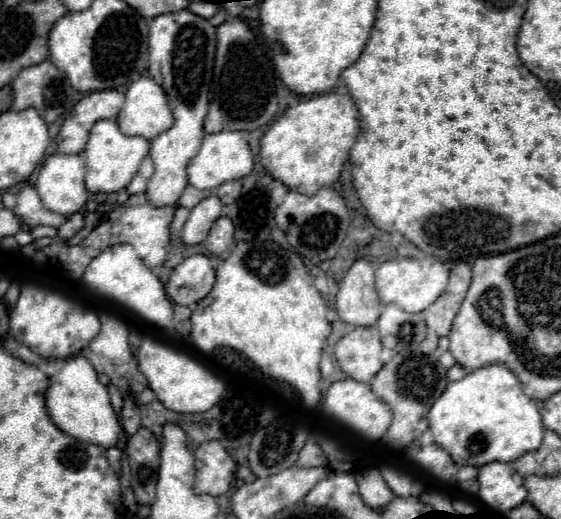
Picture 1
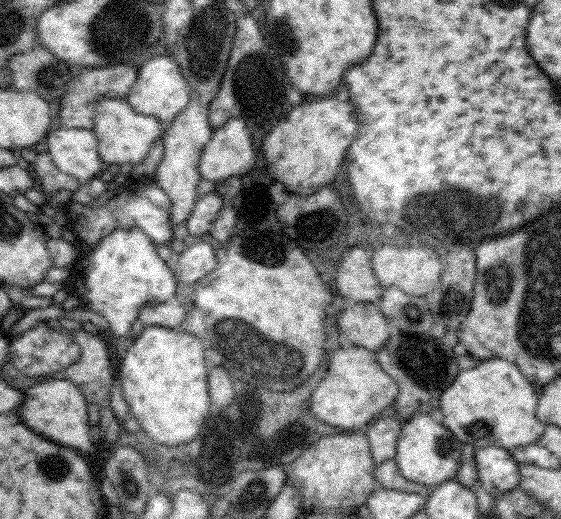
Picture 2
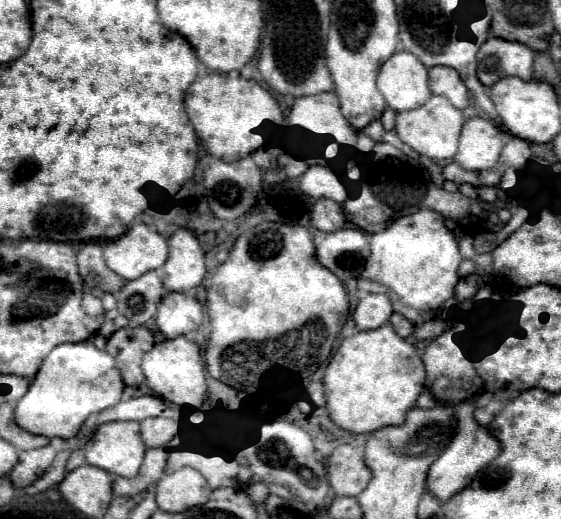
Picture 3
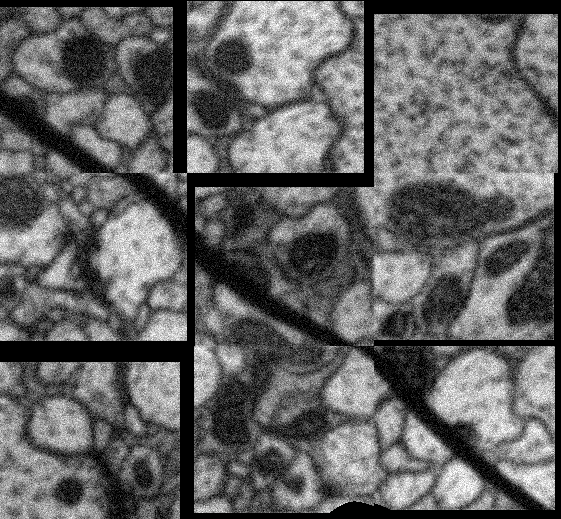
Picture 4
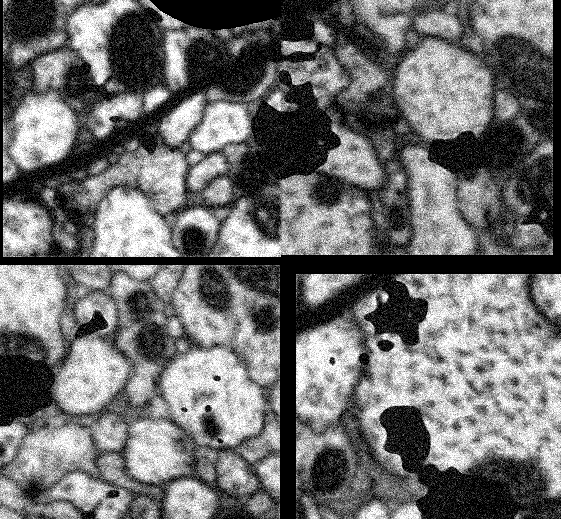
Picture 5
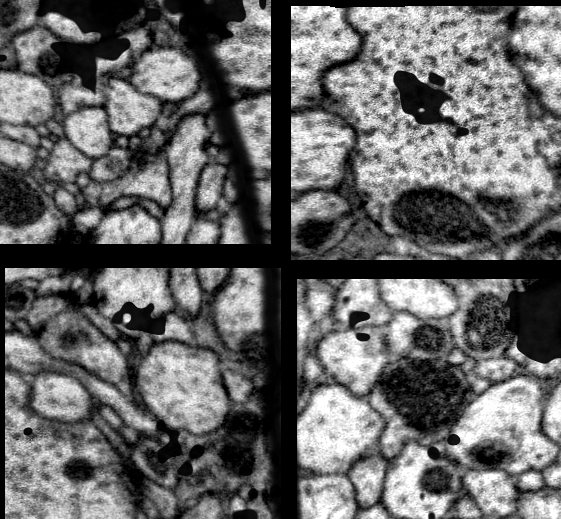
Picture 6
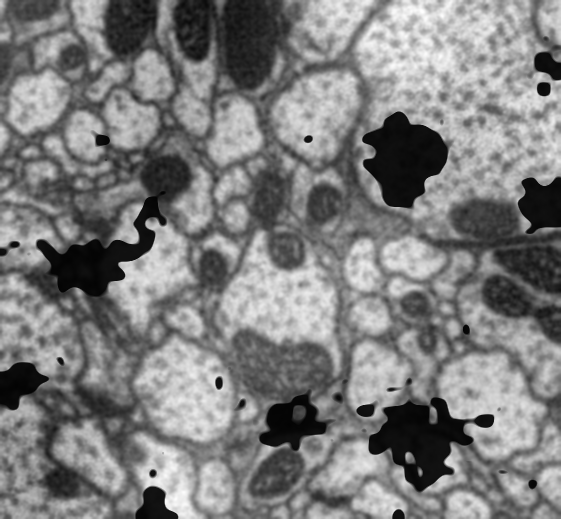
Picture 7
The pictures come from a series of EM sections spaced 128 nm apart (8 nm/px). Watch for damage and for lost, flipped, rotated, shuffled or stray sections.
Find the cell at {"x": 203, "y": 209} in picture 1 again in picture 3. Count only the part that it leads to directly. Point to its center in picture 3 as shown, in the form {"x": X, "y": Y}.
{"x": 317, "y": 182}

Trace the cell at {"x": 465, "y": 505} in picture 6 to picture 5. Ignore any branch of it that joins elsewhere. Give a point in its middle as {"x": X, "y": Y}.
{"x": 206, "y": 470}

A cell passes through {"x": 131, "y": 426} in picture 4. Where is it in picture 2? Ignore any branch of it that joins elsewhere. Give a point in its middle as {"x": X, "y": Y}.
{"x": 120, "y": 408}

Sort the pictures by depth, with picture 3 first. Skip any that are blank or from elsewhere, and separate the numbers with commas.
3, 7, 5, 1, 2, 4, 6

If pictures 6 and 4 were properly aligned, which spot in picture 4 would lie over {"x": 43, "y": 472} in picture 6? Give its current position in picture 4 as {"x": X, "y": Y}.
{"x": 33, "y": 496}

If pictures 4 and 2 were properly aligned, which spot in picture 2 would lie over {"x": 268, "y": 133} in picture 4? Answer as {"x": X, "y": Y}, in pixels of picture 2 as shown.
{"x": 294, "y": 130}

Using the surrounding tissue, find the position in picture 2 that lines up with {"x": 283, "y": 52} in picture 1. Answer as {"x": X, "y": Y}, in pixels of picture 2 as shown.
{"x": 298, "y": 47}

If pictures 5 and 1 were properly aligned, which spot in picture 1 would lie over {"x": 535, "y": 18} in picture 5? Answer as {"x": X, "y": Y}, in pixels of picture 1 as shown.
{"x": 257, "y": 329}

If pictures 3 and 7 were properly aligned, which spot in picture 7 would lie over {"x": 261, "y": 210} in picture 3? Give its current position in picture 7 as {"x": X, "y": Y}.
{"x": 294, "y": 213}

